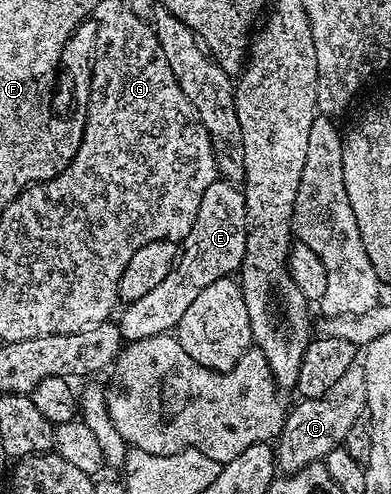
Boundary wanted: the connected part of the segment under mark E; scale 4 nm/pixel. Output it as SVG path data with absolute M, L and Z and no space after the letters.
M221 179L212 183L208 191L204 191L204 199L200 199L200 211L196 211L196 219L188 231L188 235L180 242L180 252L177 261L174 262L174 269L164 279L164 283L158 284L153 291L148 291L141 299L129 302L122 313L120 326L123 338L134 339L143 332L142 324L150 317L150 329L159 333L170 333L177 330L180 318L184 311L196 300L196 295L204 291L204 287L214 283L221 277L229 277L237 274L242 267L244 259L244 247L246 246L246 195L245 192L233 181Z

